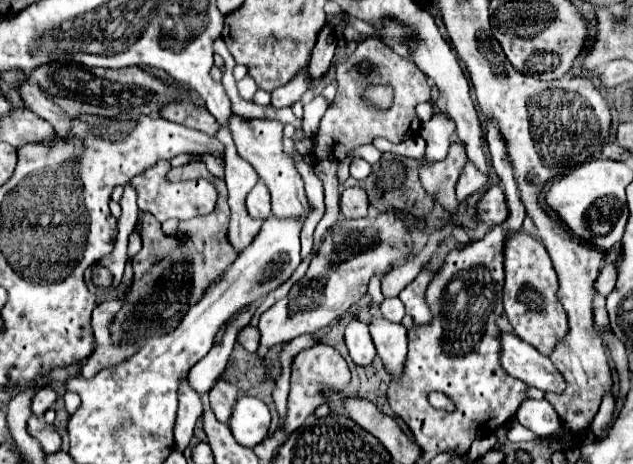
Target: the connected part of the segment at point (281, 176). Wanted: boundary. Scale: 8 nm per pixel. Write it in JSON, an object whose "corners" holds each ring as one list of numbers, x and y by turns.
{"corners":[[239,115,229,117,229,131,233,135,233,141,237,145,239,155,249,161,259,179,269,187,271,191,271,203,273,203,273,215,275,217,307,217,309,215,309,203,303,191,303,179,295,166,295,159,283,151,283,123,273,119,255,119,247,121]]}

